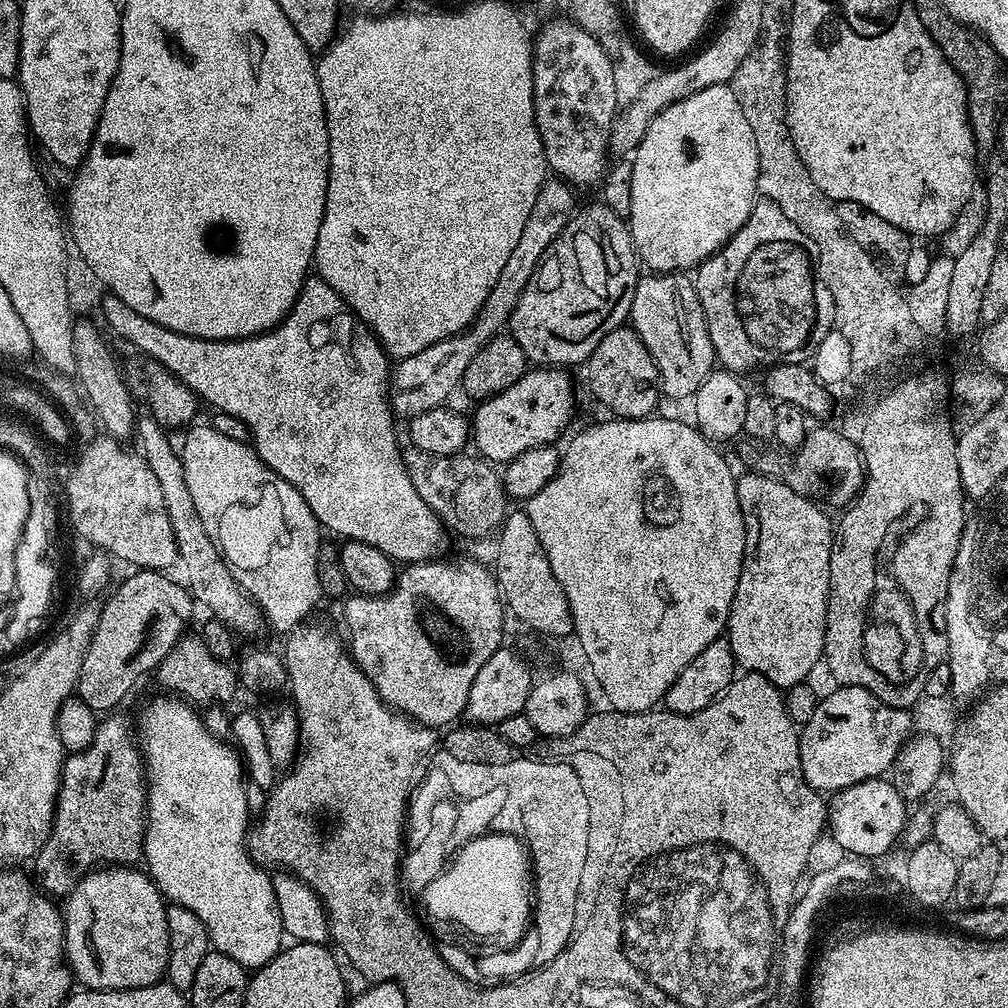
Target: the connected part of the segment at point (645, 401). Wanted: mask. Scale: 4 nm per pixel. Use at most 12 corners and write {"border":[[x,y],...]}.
{"border":[[631,326],[586,362],[613,417],[641,420],[662,400],[658,366]]}

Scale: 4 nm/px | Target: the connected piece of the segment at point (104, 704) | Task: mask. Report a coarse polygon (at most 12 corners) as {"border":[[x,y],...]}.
{"border":[[136,570],[100,608],[76,692],[108,714],[185,635],[194,597]]}

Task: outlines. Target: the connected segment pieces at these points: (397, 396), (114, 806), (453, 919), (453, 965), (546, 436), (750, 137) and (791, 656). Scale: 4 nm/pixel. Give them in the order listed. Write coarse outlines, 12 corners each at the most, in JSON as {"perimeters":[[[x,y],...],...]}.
{"perimeters":[[[545,179],[510,262],[463,332],[391,369],[397,417],[449,403],[470,358],[507,329],[577,193]],[[97,723],[60,772],[38,884],[144,854],[146,769],[134,724]],[[512,840],[472,844],[422,889],[444,924],[512,948],[530,925]],[[521,756],[509,764],[539,873],[536,944],[445,955],[469,982],[544,965],[572,936],[589,852],[582,782]],[[536,366],[481,400],[470,440],[500,466],[555,445],[576,396]],[[728,84],[662,109],[631,157],[628,231],[687,273],[758,199]],[[736,476],[746,550],[726,639],[805,683],[824,654],[834,520]]]}

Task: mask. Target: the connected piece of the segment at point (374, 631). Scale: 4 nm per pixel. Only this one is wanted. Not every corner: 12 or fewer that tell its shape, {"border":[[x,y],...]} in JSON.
{"border":[[476,560],[407,565],[343,601],[385,704],[437,730],[504,643]]}

